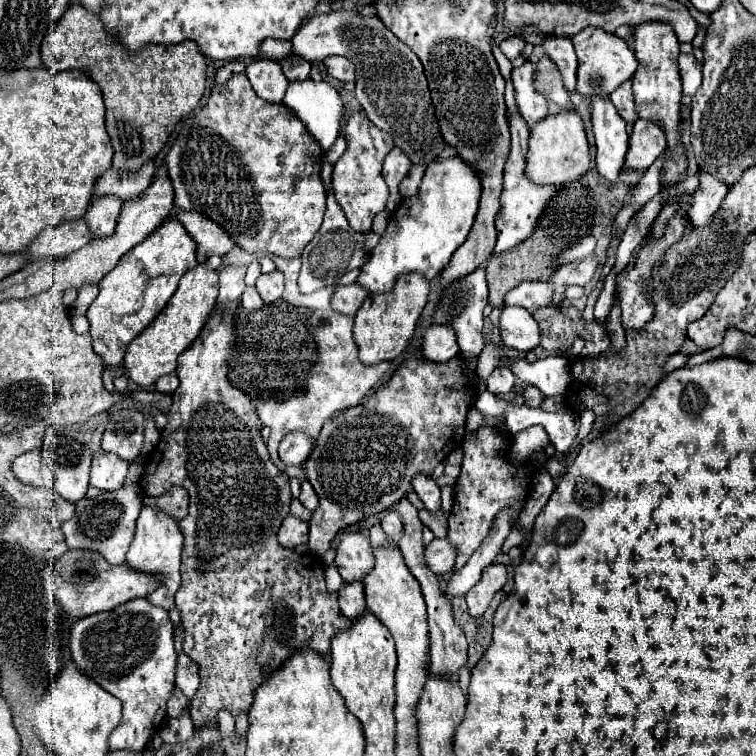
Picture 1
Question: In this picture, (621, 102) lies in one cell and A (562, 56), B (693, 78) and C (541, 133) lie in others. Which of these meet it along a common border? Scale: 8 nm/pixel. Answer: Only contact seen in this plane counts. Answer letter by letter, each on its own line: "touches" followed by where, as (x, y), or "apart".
A: apart
B: apart
C: apart

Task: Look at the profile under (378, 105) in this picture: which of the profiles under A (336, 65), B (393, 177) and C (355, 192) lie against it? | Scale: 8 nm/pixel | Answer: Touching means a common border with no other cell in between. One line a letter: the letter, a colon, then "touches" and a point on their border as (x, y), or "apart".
A: touches (347, 58)
B: touches (404, 153)
C: touches (378, 126)

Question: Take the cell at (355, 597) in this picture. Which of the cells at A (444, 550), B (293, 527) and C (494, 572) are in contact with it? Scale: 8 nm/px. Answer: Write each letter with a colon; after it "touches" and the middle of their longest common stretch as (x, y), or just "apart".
A: apart
B: apart
C: apart

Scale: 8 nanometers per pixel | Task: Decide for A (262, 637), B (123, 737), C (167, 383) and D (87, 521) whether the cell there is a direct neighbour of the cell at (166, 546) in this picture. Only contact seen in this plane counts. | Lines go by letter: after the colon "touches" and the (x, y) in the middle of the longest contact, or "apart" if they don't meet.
A: touches (180, 563)
B: touches (156, 605)
C: apart
D: touches (134, 533)

